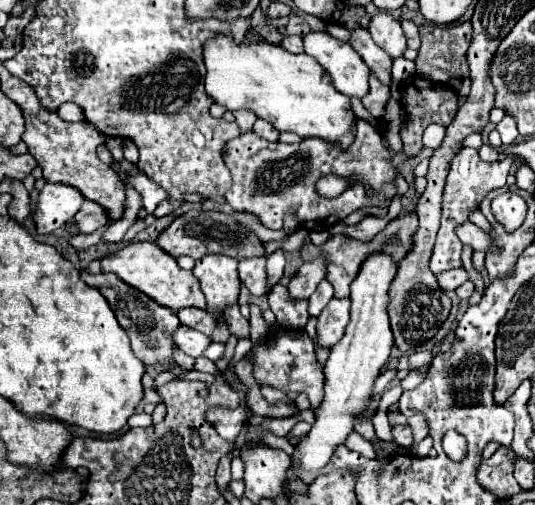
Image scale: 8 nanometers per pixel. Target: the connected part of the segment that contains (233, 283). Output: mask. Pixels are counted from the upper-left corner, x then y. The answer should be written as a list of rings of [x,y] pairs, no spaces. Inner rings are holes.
[[[208,253],[196,259],[192,273],[200,281],[202,293],[208,301],[208,313],[222,311],[226,305],[238,301],[240,279],[238,279],[238,259],[220,253]]]

